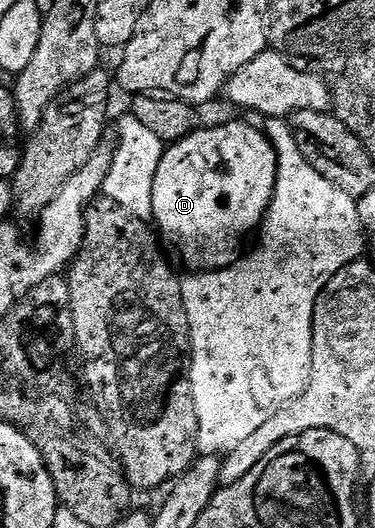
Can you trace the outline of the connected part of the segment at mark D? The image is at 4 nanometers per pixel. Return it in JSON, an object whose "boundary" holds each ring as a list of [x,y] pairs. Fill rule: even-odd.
{"boundary":[[[221,123],[218,127],[209,127],[198,129],[186,139],[181,139],[177,143],[166,146],[164,155],[159,161],[158,173],[155,174],[154,181],[154,209],[152,218],[155,220],[156,226],[162,232],[166,231],[171,238],[177,239],[177,247],[181,250],[181,255],[185,258],[185,263],[189,267],[198,267],[198,272],[220,271],[222,267],[231,267],[237,262],[242,254],[241,242],[248,237],[249,234],[256,232],[260,228],[265,212],[269,209],[269,202],[273,200],[273,190],[277,184],[277,151],[273,148],[273,142],[269,140],[269,136],[265,134],[260,126],[252,127],[249,123]]]}

